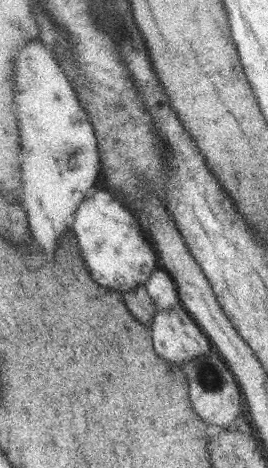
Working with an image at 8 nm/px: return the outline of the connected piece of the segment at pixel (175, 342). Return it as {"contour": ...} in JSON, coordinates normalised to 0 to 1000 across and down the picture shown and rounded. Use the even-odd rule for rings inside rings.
{"contour":[[[668,650],[631,662],[590,662],[571,677],[571,692],[560,697],[567,733],[586,761],[668,778],[675,786],[701,769],[757,761],[795,746],[780,720],[750,705],[735,686]]]}

